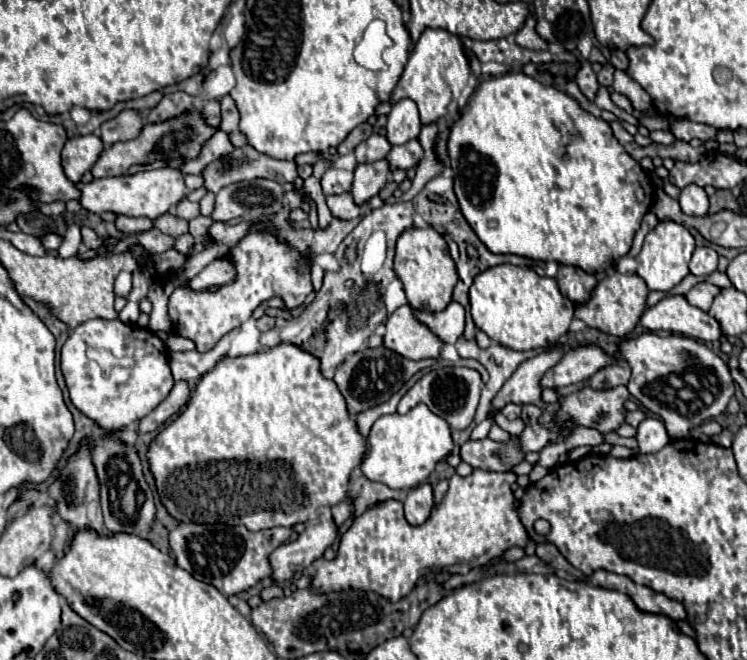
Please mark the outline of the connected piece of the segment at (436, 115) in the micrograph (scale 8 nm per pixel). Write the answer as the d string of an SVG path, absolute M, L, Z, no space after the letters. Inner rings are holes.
M426 29L410 53L408 65L390 95L390 103L394 105L396 101L408 97L418 105L422 125L438 123L440 119L458 115L458 99L466 87L468 77L470 63L462 53L462 41L446 29Z

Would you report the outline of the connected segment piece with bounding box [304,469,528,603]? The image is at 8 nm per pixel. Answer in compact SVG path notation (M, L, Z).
M472 469L472 475L450 477L450 487L446 495L442 497L440 505L434 505L430 511L430 517L424 521L424 525L410 525L404 519L402 503L388 499L382 503L374 503L370 509L366 509L362 515L356 515L352 519L352 525L348 531L340 535L340 543L336 549L336 557L332 561L320 557L312 561L304 575L310 577L310 591L312 593L330 593L330 591L346 591L346 589L362 589L362 591L374 591L392 603L406 597L416 581L422 577L424 571L442 569L448 565L464 563L464 565L484 565L490 559L502 555L510 547L526 547L528 535L524 525L518 521L518 501L512 495L510 485L516 481L514 473L496 473L486 469Z

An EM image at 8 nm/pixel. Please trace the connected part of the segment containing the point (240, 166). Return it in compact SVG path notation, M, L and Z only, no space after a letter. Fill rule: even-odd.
M244 145L234 149L230 155L210 163L202 175L206 179L204 183L206 189L212 193L218 193L226 185L232 185L244 179L256 179L256 177L272 179L284 185L296 179L296 163L266 157L264 153L250 149L250 145Z

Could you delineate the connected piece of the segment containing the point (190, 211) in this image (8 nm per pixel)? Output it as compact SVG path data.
M182 199L182 201L176 205L176 217L186 219L186 221L198 217L198 203L192 203L192 201L188 201L188 199Z

